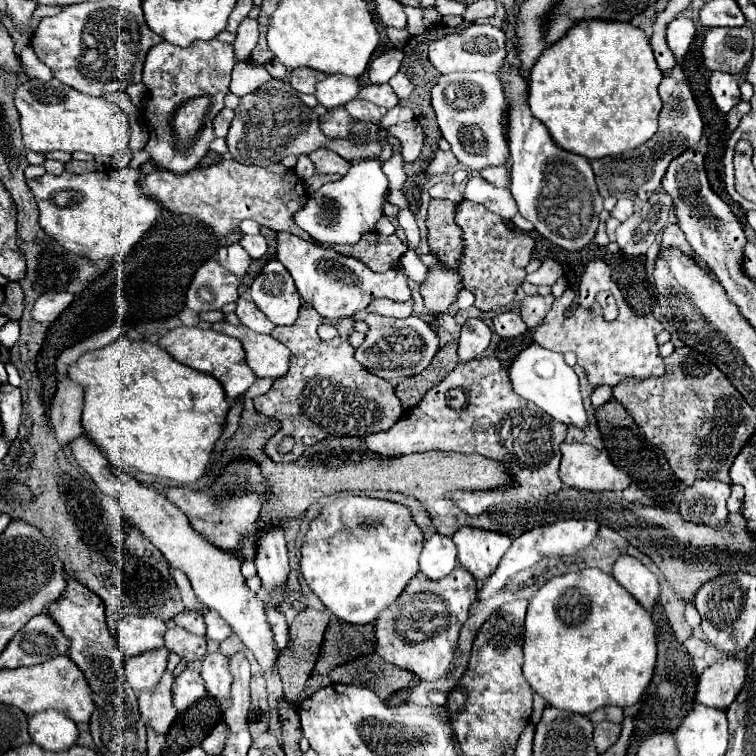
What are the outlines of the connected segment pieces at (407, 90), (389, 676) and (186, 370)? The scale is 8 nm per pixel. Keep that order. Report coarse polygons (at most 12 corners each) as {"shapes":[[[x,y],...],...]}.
{"shapes":[[[399,72],[389,82],[397,98],[409,98],[413,84]],[[379,654],[361,656],[331,672],[335,684],[361,678],[381,700],[413,678]],[[145,340],[67,368],[83,434],[119,466],[191,484],[229,402]]]}

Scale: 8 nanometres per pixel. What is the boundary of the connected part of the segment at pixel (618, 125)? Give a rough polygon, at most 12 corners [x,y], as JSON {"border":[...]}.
{"border":[[583,20],[531,68],[563,150],[621,154],[657,132],[657,68],[631,22]]}

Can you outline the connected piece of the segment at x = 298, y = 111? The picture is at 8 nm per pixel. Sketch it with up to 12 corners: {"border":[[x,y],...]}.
{"border":[[289,82],[243,96],[227,134],[231,156],[269,166],[319,148],[347,162],[379,158],[365,144],[327,140]]}

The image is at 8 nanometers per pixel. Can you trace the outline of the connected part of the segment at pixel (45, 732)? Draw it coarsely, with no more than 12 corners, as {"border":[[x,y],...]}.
{"border":[[45,710],[29,720],[33,744],[61,752],[79,730],[63,712]]}

